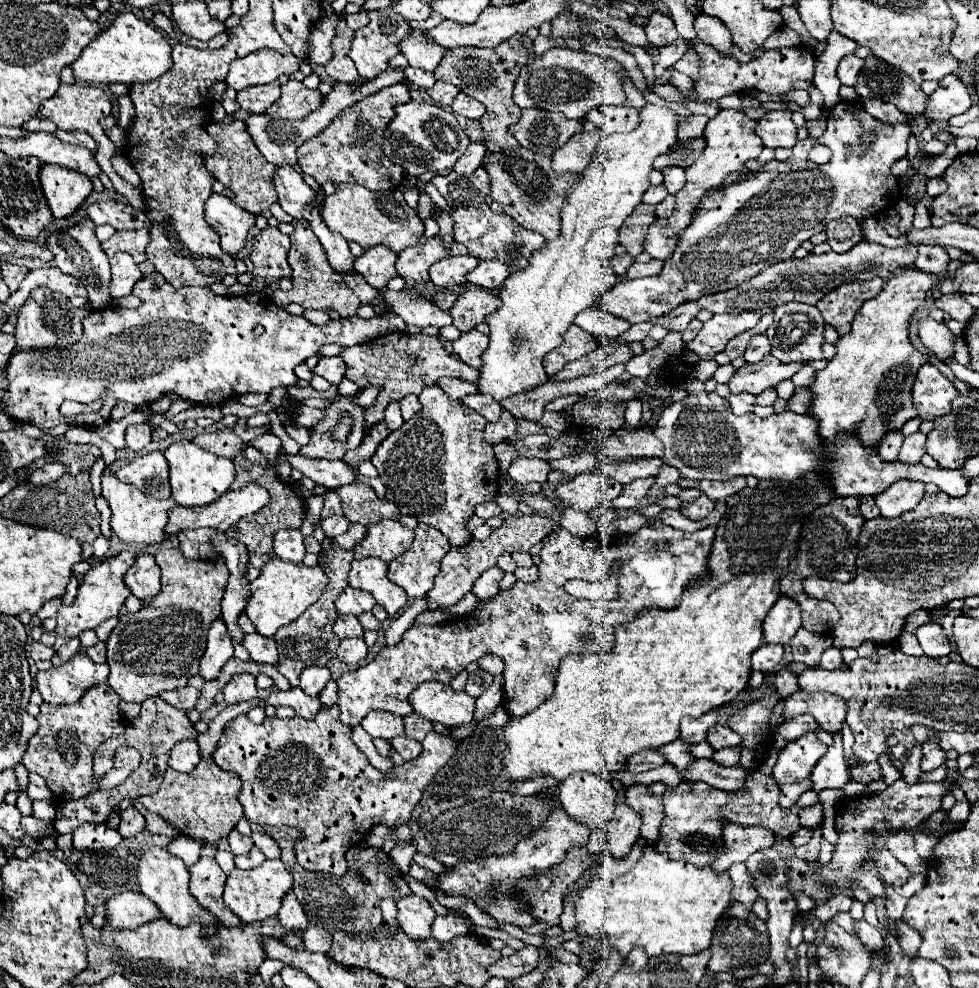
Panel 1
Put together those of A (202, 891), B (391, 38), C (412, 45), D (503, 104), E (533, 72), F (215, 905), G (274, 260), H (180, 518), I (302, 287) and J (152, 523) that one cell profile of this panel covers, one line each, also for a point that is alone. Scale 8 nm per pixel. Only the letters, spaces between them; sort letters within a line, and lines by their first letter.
A F
B
C
D
E
G
H
I
J

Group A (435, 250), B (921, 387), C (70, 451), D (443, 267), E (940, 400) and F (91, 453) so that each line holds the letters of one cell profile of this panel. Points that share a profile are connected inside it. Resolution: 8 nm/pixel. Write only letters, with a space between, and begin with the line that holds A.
A
B E
C F
D

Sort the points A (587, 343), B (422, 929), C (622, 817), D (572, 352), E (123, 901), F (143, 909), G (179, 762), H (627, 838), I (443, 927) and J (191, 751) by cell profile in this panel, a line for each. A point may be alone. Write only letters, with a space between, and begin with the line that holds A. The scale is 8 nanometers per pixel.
A D
B
C H
E F
G J
I

